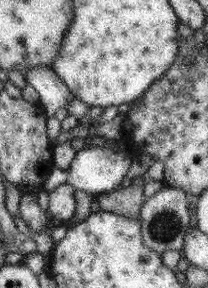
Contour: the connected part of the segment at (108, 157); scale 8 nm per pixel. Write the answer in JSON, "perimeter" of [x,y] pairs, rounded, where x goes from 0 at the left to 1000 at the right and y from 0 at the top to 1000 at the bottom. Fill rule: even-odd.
{"perimeter":[[[433,503],[409,517],[370,524],[351,563],[341,563],[337,580],[317,594],[260,597],[240,618],[212,625],[202,646],[226,670],[245,670],[260,653],[293,646],[293,639],[337,639],[351,653],[399,660],[399,667],[442,681],[495,677],[587,649],[582,632],[601,625],[630,563],[635,549],[611,535],[553,528],[543,517],[486,507]]]}

